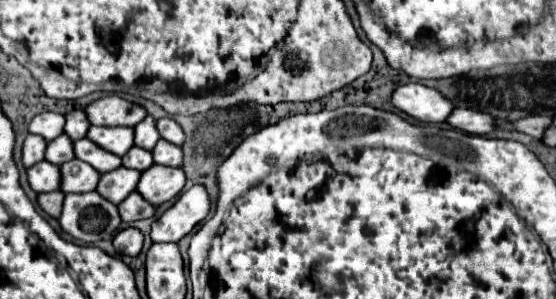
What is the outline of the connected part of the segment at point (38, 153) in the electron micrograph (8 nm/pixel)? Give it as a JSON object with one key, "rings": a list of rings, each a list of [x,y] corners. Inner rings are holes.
{"rings":[[[28,134],[26,142],[24,142],[24,150],[22,150],[22,160],[24,160],[24,166],[30,168],[34,166],[36,162],[44,160],[44,150],[46,150],[48,142],[44,138],[40,138],[38,134]]]}

